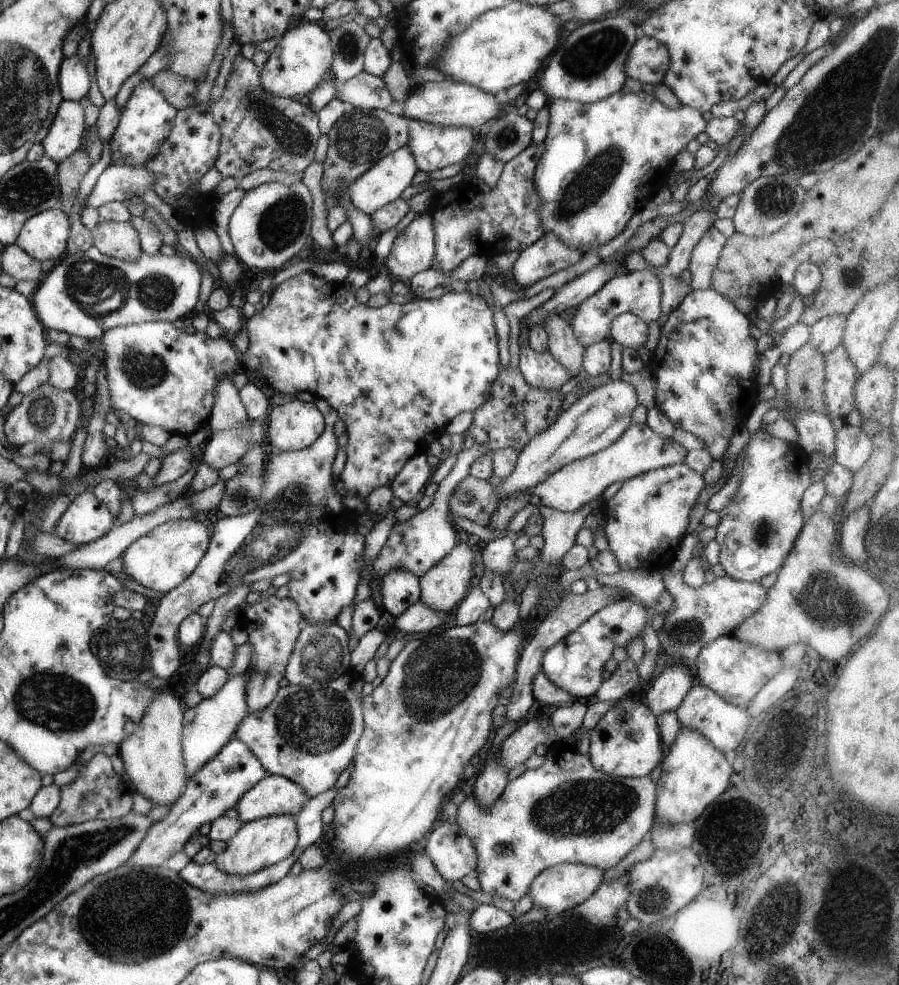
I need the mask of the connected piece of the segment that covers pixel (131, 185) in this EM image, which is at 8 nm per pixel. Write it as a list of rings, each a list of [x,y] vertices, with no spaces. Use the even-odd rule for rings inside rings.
[[[108,166],[99,176],[96,186],[85,200],[84,207],[98,208],[108,202],[123,202],[134,196],[144,196],[148,188],[154,186],[154,174],[146,166]]]

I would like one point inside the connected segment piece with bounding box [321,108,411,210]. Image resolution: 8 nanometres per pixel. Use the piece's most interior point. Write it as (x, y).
(360, 137)

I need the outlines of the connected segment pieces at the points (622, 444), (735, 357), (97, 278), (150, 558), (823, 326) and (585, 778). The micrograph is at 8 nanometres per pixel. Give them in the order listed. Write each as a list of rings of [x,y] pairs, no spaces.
[[[632,422],[626,432],[608,448],[574,460],[574,462],[558,469],[558,472],[551,474],[548,480],[540,482],[532,490],[529,502],[533,505],[544,505],[557,511],[576,512],[584,504],[596,500],[596,496],[603,494],[610,484],[624,482],[650,470],[685,462],[688,451],[682,444],[678,444],[676,438],[658,436],[652,432],[652,428],[648,424]]]
[[[692,289],[680,306],[672,310],[661,328],[661,335],[648,368],[656,380],[655,406],[672,422],[675,430],[690,432],[706,442],[705,449],[715,460],[722,460],[730,438],[745,424],[758,402],[756,380],[756,339],[750,335],[751,321],[733,302],[714,289]]]
[[[92,247],[83,253],[66,253],[61,257],[60,262],[43,275],[31,297],[34,298],[36,314],[40,315],[44,326],[97,343],[102,334],[111,328],[141,322],[172,323],[177,318],[191,316],[199,301],[201,271],[199,264],[186,254],[167,256],[143,252],[138,260],[126,262],[102,254],[96,247]]]
[[[176,519],[156,526],[138,540],[134,540],[118,558],[122,560],[126,568],[124,573],[130,579],[164,594],[192,574],[192,570],[198,566],[200,558],[208,550],[210,540],[210,528],[206,524],[196,519]]]
[[[834,314],[820,318],[811,326],[810,340],[818,352],[826,355],[842,342],[848,315]]]
[[[564,743],[556,745],[548,750],[547,756],[545,756],[546,762],[536,769],[527,769],[523,774],[520,774],[516,779],[510,781],[504,792],[498,797],[496,802],[492,803],[492,808],[488,812],[482,812],[482,808],[478,804],[474,803],[473,795],[468,795],[462,804],[458,807],[457,823],[460,828],[464,830],[464,834],[467,834],[474,842],[474,846],[477,854],[477,870],[475,875],[477,876],[482,890],[488,892],[493,896],[499,896],[500,898],[508,898],[508,900],[514,900],[518,903],[520,898],[525,896],[530,890],[532,881],[544,870],[550,868],[556,864],[566,862],[576,862],[576,864],[586,864],[586,866],[594,866],[594,868],[600,868],[600,870],[608,870],[608,868],[614,868],[620,860],[622,860],[630,850],[636,844],[640,843],[643,839],[649,837],[649,833],[654,825],[655,816],[655,799],[656,790],[655,782],[650,778],[650,774],[642,776],[640,778],[630,777],[617,777],[614,775],[604,774],[599,770],[596,770],[590,762],[590,755],[580,754],[576,751],[576,747],[572,744]]]

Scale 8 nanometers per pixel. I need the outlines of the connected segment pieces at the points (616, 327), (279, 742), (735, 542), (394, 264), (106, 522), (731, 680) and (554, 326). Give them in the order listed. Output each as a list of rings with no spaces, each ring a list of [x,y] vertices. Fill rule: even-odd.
[[[626,312],[612,320],[610,336],[622,346],[639,349],[648,340],[648,325],[636,314]]]
[[[353,670],[323,685],[304,689],[279,687],[274,700],[260,712],[248,712],[238,724],[234,739],[245,742],[269,772],[296,782],[308,798],[330,790],[354,760],[365,727],[362,676]]]
[[[763,426],[755,431],[754,436],[742,449],[742,464],[740,464],[740,476],[742,482],[736,490],[736,494],[728,500],[728,504],[720,510],[720,524],[716,527],[716,542],[720,546],[719,563],[725,570],[725,574],[740,581],[759,582],[760,578],[772,572],[777,572],[784,564],[786,556],[790,554],[802,526],[804,518],[801,502],[804,491],[810,486],[811,468],[807,461],[810,454],[796,443],[786,443],[774,438],[766,432]]]
[[[431,211],[416,216],[402,232],[398,233],[390,254],[382,260],[383,270],[390,270],[394,278],[408,281],[415,274],[429,269],[436,254],[434,222]]]
[[[92,491],[73,497],[72,504],[58,518],[54,534],[75,545],[90,544],[119,524],[108,506]]]
[[[730,634],[708,642],[700,650],[696,666],[698,684],[710,688],[727,703],[746,709],[758,691],[782,670],[783,664],[779,654],[752,646],[748,642],[740,642]]]
[[[567,316],[550,317],[549,321],[545,322],[545,327],[549,338],[550,354],[576,377],[583,370],[585,349],[576,340]]]

